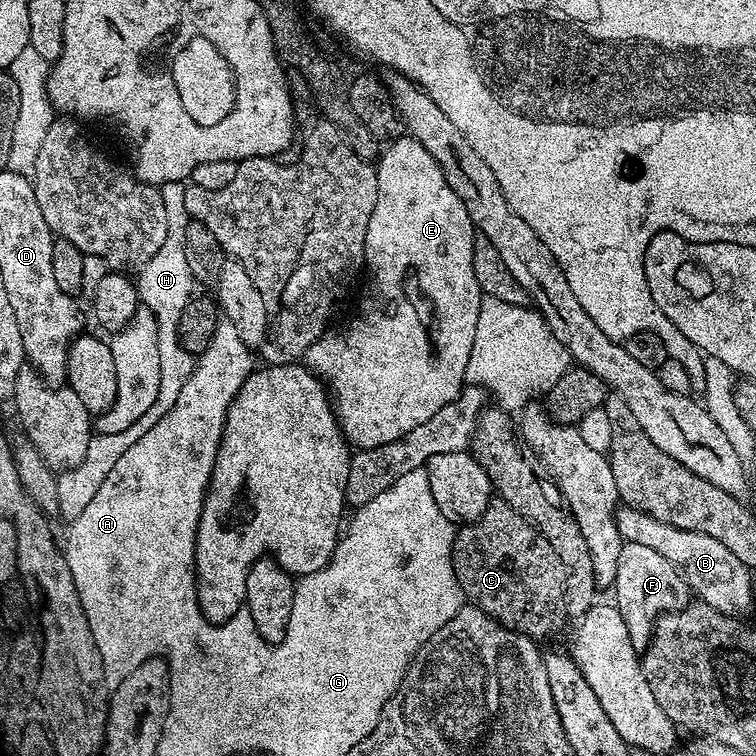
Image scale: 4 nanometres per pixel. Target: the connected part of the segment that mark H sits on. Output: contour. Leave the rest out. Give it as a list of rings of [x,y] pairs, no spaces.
[[[183,181],[164,183],[159,187],[166,209],[166,239],[162,242],[162,249],[158,250],[158,253],[154,254],[148,263],[141,265],[136,274],[141,303],[152,309],[157,320],[158,351],[161,362],[161,389],[158,392],[157,402],[143,416],[142,422],[145,427],[155,425],[166,410],[173,408],[174,403],[178,400],[178,395],[182,392],[182,386],[189,380],[187,376],[184,376],[184,364],[188,364],[188,370],[192,373],[196,363],[193,353],[186,351],[181,346],[177,334],[182,311],[192,299],[196,288],[195,280],[190,272],[190,265],[186,259],[186,226],[191,220],[191,216],[186,210],[186,188],[187,185]]]

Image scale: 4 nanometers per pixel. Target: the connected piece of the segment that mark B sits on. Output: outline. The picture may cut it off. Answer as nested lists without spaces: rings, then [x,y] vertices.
[[[627,506],[617,507],[616,525],[620,536],[626,542],[638,542],[638,546],[647,546],[657,554],[662,554],[670,566],[680,571],[681,578],[688,584],[693,593],[697,592],[703,603],[714,606],[714,610],[723,612],[725,616],[743,617],[743,612],[752,608],[752,576],[745,564],[738,562],[718,538],[710,538],[710,534],[691,532],[670,526],[666,522],[658,522],[658,518],[650,518],[650,514],[640,512]]]

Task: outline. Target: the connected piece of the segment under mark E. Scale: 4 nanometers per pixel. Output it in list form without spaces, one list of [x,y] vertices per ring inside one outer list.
[[[407,134],[396,137],[387,145],[388,148],[380,156],[380,164],[375,165],[376,177],[378,178],[378,202],[374,206],[374,214],[370,214],[370,226],[366,226],[366,246],[364,247],[364,258],[367,271],[372,271],[372,280],[380,292],[372,292],[360,304],[356,317],[345,326],[341,332],[329,330],[324,333],[314,346],[306,350],[303,363],[313,374],[320,377],[330,389],[331,399],[334,401],[336,421],[344,432],[344,438],[353,449],[373,448],[382,446],[386,442],[394,442],[414,426],[422,426],[442,410],[466,387],[468,375],[466,366],[470,362],[470,350],[474,346],[474,330],[478,330],[478,310],[482,293],[478,286],[478,278],[474,278],[474,242],[478,235],[476,227],[472,224],[470,214],[466,214],[466,206],[462,206],[462,198],[450,190],[438,162],[430,158],[426,146],[418,142],[413,136]]]

